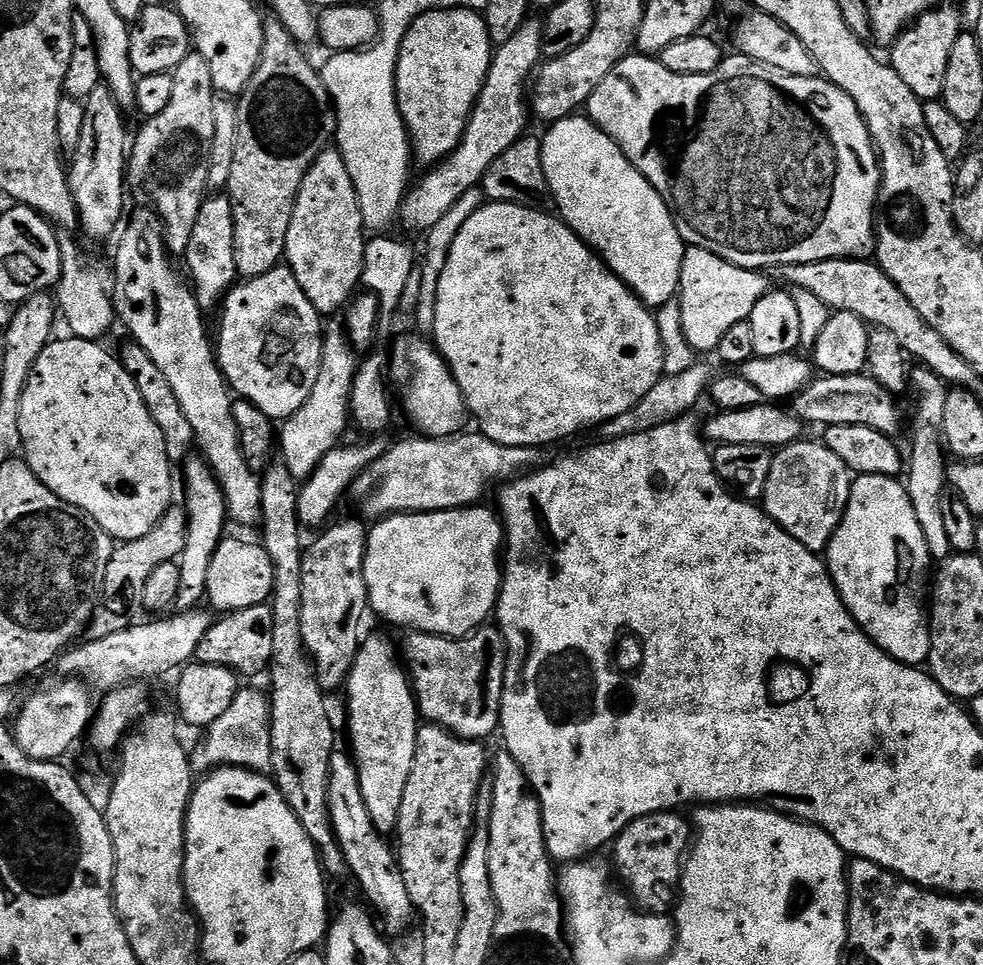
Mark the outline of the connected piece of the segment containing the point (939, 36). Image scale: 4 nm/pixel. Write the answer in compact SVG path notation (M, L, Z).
M941 3L929 12L923 14L916 20L915 24L909 24L901 32L896 43L891 45L890 63L893 70L914 90L920 101L939 100L943 97L946 86L946 66L950 63L950 50L954 42L958 42L962 31L960 25L960 12L950 5Z

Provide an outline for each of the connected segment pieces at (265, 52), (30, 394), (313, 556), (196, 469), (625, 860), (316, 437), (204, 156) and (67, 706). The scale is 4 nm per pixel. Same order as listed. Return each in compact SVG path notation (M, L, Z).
M268 18L264 21L264 45L258 66L250 78L250 82L244 87L244 91L239 93L236 100L236 109L238 110L238 142L234 142L234 162L230 166L230 178L226 195L228 201L232 204L234 210L234 258L236 259L236 271L244 280L253 280L262 274L278 267L284 260L284 251L286 250L286 230L290 230L290 218L294 214L296 205L296 195L310 170L310 166L316 159L323 154L325 148L333 143L336 134L336 105L332 103L332 95L326 90L322 82L317 65L312 65L304 57L305 49L297 44L296 39L282 26L282 22L275 18Z
M53 339L46 350L38 354L38 362L34 362L34 370L26 382L20 419L23 459L49 490L94 518L113 541L137 540L154 530L173 503L174 465L166 454L162 430L158 430L134 378L130 378L113 353L111 356L103 348L103 343L67 339Z
M360 519L361 521L338 520L329 523L319 533L321 536L312 545L309 543L303 549L301 558L302 638L304 639L304 648L311 657L312 663L315 665L315 671L318 673L320 687L324 690L336 688L339 684L341 687L347 681L350 670L354 666L354 658L360 653L362 643L360 631L364 628L364 615L369 615L370 612L366 578L364 577L369 529L363 519Z
M189 455L182 465L182 471L184 471L182 507L188 514L188 541L186 550L182 550L178 561L182 574L182 586L178 588L178 598L174 608L176 612L191 612L205 603L208 595L210 562L214 562L214 554L221 540L225 539L224 527L230 524L230 517L222 486L203 455Z
M679 811L655 812L638 818L628 828L623 828L614 841L615 867L624 875L623 883L633 901L649 914L669 911L668 896L660 888L679 885L682 865L694 840L694 828Z
M336 313L329 317L323 330L322 366L319 367L318 379L310 398L302 408L296 411L283 423L282 455L283 461L298 482L303 482L312 476L326 454L341 443L341 436L348 426L350 416L350 394L353 378L360 363L357 351L352 347L345 328L345 315Z
M195 50L189 51L188 56L182 58L180 65L171 74L174 78L174 95L170 97L170 106L166 106L162 114L147 117L140 133L137 136L135 133L130 144L128 170L131 183L133 180L136 184L148 184L148 192L152 195L151 207L164 223L164 238L168 242L169 253L183 254L190 246L190 234L194 230L198 210L209 191L208 155L212 153L214 142L214 102L218 96L210 66L206 66L206 58L202 58Z
M60 678L57 684L40 688L28 701L19 705L15 713L14 735L18 746L35 760L59 761L76 744L80 735L89 731L94 719L93 693L89 685L79 678Z

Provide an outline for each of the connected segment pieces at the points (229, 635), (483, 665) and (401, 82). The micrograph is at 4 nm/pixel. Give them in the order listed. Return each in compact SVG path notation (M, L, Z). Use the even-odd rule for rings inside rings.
M271 603L243 608L221 615L198 642L195 663L206 666L226 666L241 677L256 676L269 671L273 651L274 614Z
M481 626L471 636L459 638L412 632L405 635L404 648L402 644L402 660L416 694L419 715L463 740L487 741L487 736L500 727L508 651L499 627L488 627Z
M439 8L436 12L427 12L421 16L417 16L415 22L410 26L406 38L402 38L402 46L398 54L396 68L396 101L400 107L400 116L404 120L404 127L408 130L408 139L411 147L414 149L414 160L417 165L424 164L423 166L435 166L439 164L440 161L445 160L445 158L460 145L460 139L464 137L464 131L468 125L469 118L472 116L478 94L486 82L486 74L490 70L493 51L494 45L488 33L488 27L486 26L483 15L481 15L479 11L471 8Z

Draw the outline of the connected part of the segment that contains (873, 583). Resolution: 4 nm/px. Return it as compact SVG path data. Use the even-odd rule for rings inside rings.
M862 475L853 479L844 517L826 549L826 563L834 586L856 625L887 656L903 664L927 665L930 654L930 557L926 550L926 538L922 538L922 526L918 526L914 506L899 479Z

